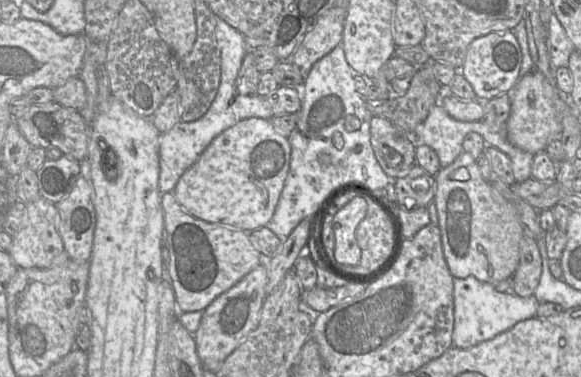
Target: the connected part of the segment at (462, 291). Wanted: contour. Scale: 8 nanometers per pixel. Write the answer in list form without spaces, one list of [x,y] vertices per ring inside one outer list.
[[[473,276],[454,278],[454,327],[452,348],[468,349],[493,339],[510,330],[517,323],[536,317],[540,303],[534,295],[520,297],[514,293],[501,293],[493,285]]]

